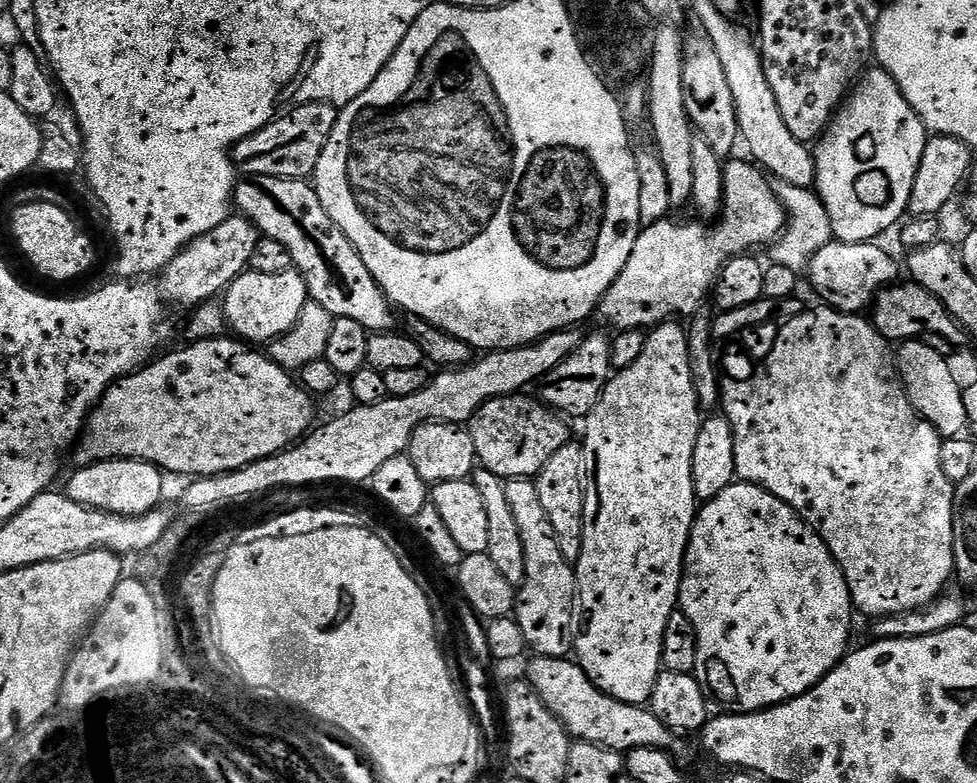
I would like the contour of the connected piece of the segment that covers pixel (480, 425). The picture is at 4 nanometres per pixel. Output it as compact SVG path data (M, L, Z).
M513 394L487 400L467 421L466 427L476 447L477 461L486 470L501 478L535 478L546 466L546 462L550 462L550 458L554 458L554 454L558 454L558 450L569 443L568 424L565 417L553 412L547 404L540 403L539 399L532 397L531 400L528 394Z

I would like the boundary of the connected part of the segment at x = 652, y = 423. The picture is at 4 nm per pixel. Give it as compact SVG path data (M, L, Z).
M680 322L657 324L647 333L642 354L631 366L619 369L602 390L594 410L583 421L582 443L586 450L586 506L584 507L584 533L582 534L582 554L575 564L578 608L582 613L582 627L579 629L574 649L574 659L580 668L594 682L599 692L605 692L623 704L647 705L652 698L656 679L662 671L662 638L666 634L666 622L670 614L677 611L680 602L680 579L684 577L684 555L688 549L688 539L692 533L692 523L696 520L698 501L694 494L692 463L694 462L694 442L698 442L698 430L702 411L695 394L694 378L691 377L688 353L688 333Z

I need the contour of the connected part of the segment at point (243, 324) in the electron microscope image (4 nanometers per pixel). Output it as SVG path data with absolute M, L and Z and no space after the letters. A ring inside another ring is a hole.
M251 270L238 277L233 284L228 285L222 296L224 318L229 329L233 328L235 335L241 341L251 342L256 346L264 346L280 336L285 336L298 322L302 310L310 303L308 287L302 278L302 274L295 270L282 274L258 274Z

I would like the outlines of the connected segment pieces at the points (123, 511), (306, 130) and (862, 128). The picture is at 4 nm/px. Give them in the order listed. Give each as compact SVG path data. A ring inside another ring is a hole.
M99 460L93 464L77 467L77 472L68 480L68 485L62 488L64 495L70 497L87 508L93 508L99 512L109 512L119 516L144 516L147 512L155 512L161 507L164 496L165 473L156 465L145 460Z
M310 100L297 103L288 111L277 115L262 130L238 141L232 157L239 173L249 177L288 179L307 179L315 173L318 158L336 125L337 105L327 100ZM292 110L293 112L288 112Z
M872 66L857 79L846 99L841 103L824 135L815 141L815 191L830 216L833 239L847 244L871 243L890 229L907 213L914 178L921 164L926 143L926 129L920 116L906 102L898 82L886 69Z

